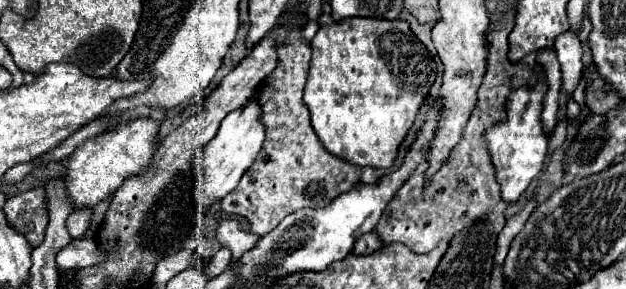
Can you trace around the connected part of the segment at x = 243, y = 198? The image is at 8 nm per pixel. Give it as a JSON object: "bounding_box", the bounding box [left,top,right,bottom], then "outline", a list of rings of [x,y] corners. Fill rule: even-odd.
{"bounding_box":[222,32,362,236],"outline":[[[296,32],[296,36],[292,36],[292,44],[284,44],[284,48],[280,48],[278,66],[260,84],[260,90],[258,90],[260,104],[262,104],[262,120],[266,126],[264,146],[262,146],[260,154],[256,156],[254,164],[248,168],[248,172],[238,182],[238,186],[226,198],[222,198],[222,210],[226,214],[248,218],[252,224],[250,232],[256,232],[258,236],[264,236],[270,230],[274,230],[288,214],[292,214],[300,208],[322,208],[336,194],[348,192],[348,188],[352,188],[352,184],[360,182],[360,174],[362,174],[360,168],[340,156],[326,152],[326,148],[322,146],[320,138],[316,136],[316,132],[310,124],[310,112],[302,100],[308,70],[310,70],[310,44],[304,44],[300,40],[300,32]]]}

